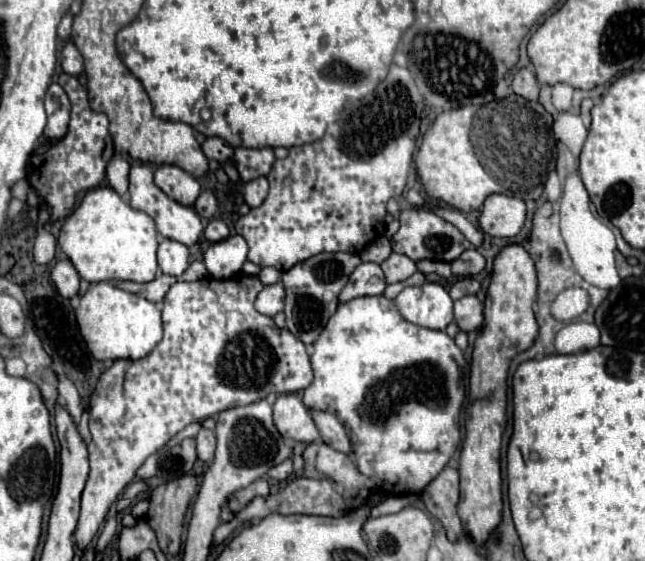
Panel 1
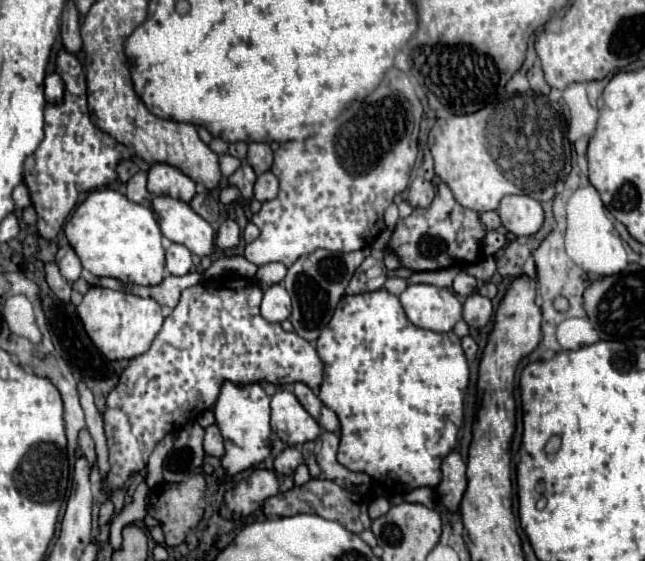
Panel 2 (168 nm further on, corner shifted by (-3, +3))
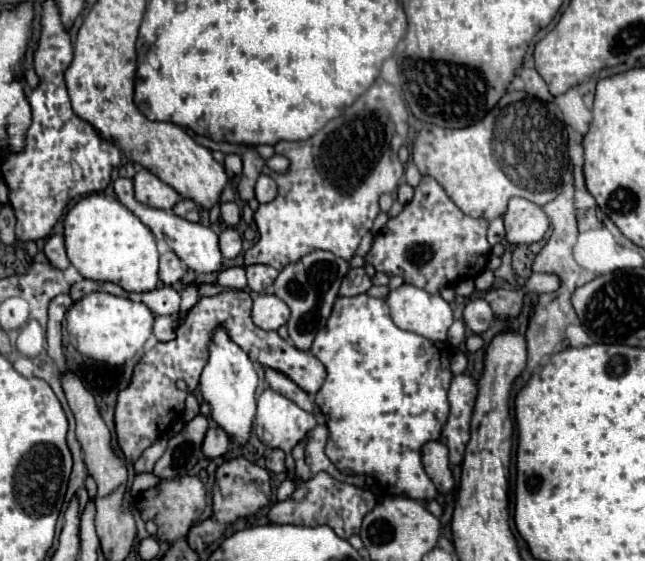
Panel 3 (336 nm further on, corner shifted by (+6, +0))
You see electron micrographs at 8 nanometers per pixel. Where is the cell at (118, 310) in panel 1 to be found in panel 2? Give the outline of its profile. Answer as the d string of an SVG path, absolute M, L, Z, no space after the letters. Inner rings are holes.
M93 287L83 295L83 301L77 305L77 315L83 321L83 327L95 347L111 361L143 355L163 325L161 305L157 305L157 301L153 301L151 297L143 299L125 291L103 287Z

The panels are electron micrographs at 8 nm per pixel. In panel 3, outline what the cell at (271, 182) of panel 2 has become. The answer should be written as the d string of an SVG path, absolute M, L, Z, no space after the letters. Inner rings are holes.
M262 174L256 182L256 200L264 204L264 202L270 202L274 196L276 196L276 182L270 176Z

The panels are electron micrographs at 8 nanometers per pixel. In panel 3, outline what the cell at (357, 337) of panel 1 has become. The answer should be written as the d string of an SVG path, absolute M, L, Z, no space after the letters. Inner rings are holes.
M368 294L336 298L326 326L316 334L310 352L324 364L326 380L316 392L316 404L330 430L326 456L346 474L368 474L376 478L388 496L408 496L414 500L436 498L436 488L424 472L420 448L428 440L440 440L444 420L448 420L448 388L452 380L450 354L444 342L432 342L424 336L400 330L392 318L386 300Z

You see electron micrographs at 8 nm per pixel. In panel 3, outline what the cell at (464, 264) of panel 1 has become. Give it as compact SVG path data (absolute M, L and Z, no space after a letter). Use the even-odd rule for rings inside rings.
M484 270L484 272L474 280L478 292L486 292L486 290L492 286L492 282L494 282L494 274L492 274L492 270Z

